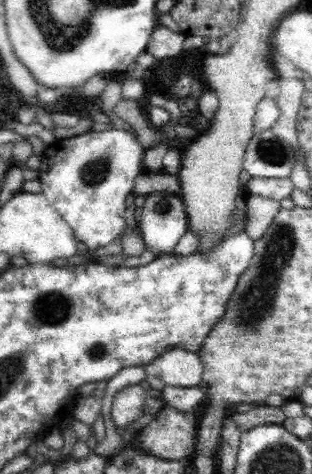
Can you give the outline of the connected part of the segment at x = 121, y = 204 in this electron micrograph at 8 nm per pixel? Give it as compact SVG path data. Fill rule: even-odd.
M112 127L104 132L89 132L64 140L56 139L40 156L38 179L41 182L43 196L73 228L77 240L84 242L88 249L97 250L110 244L125 230L126 199L133 192L136 176L144 172L142 162L147 149L142 147L138 137L136 132Z

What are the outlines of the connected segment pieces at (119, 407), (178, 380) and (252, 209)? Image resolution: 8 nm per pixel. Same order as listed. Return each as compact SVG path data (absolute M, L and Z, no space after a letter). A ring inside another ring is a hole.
M135 384L122 388L114 395L112 420L116 426L126 428L128 424L132 424L142 416L144 402L149 397L146 394L146 388L146 385Z
M178 346L164 350L150 364L145 365L145 369L149 375L161 378L165 386L180 388L202 386L203 366L198 352L184 350Z
M247 194L246 198L244 230L252 240L258 240L264 236L281 207L276 201L259 195Z

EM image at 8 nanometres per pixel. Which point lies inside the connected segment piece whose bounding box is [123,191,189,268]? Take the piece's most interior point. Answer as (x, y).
(163, 221)

